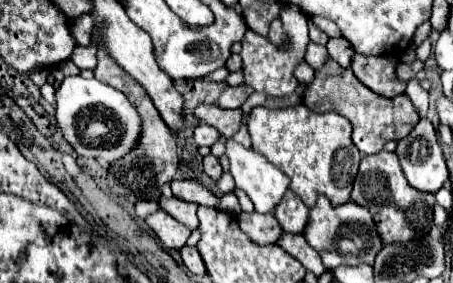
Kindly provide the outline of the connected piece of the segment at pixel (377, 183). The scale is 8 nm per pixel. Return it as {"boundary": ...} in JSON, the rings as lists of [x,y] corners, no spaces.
{"boundary":[[[381,150],[361,160],[359,174],[353,182],[351,200],[371,212],[377,234],[385,246],[395,242],[403,244],[409,240],[419,240],[433,228],[435,196],[419,192],[407,184],[403,172],[399,170],[399,160],[395,152]]]}

